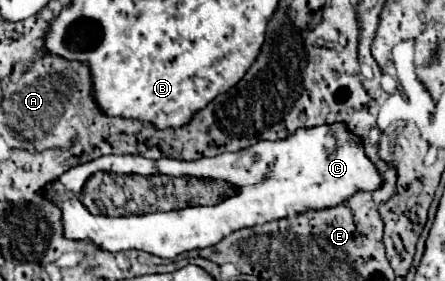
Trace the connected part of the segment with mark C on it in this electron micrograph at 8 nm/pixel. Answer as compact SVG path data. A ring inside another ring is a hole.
M334 123L334 125L316 125L310 129L296 129L290 137L278 139L278 141L258 141L246 149L234 151L234 153L220 153L214 157L202 157L198 161L176 161L176 159L146 159L138 155L104 155L100 159L94 159L90 163L78 165L70 171L66 171L60 179L56 179L48 187L48 197L62 209L62 221L64 221L64 235L68 239L90 239L98 243L106 251L126 251L126 249L140 249L148 251L156 257L174 259L176 255L182 255L192 249L204 249L212 247L218 241L222 241L226 235L254 225L264 225L274 219L288 217L288 213L304 213L304 211L322 211L336 207L344 201L348 201L354 193L360 191L374 191L382 187L382 177L376 169L376 165L366 157L364 143L360 137L352 135L352 131L346 127L346 123ZM98 171L116 171L116 173L136 173L136 175L176 175L176 177L206 177L206 179L224 179L236 185L238 193L224 199L222 203L214 207L186 207L178 211L168 213L150 213L150 215L130 215L130 217L102 217L92 215L82 201L78 201L78 193L82 193L82 181L90 177L90 173Z

